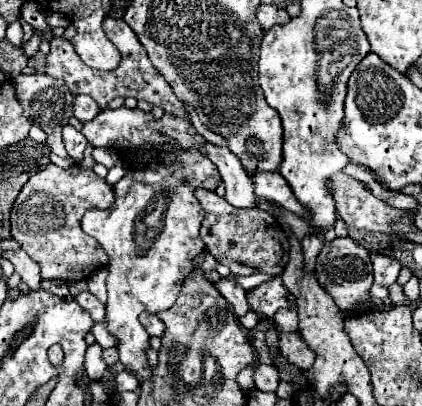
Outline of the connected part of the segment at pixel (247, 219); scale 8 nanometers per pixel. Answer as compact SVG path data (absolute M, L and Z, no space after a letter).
M198 187L194 195L198 197L206 213L200 225L200 239L222 265L230 267L230 271L236 275L252 273L276 275L284 271L288 263L288 237L284 235L282 227L270 213L264 213L258 207L252 209L232 207L224 197L218 197L214 191L202 187Z

